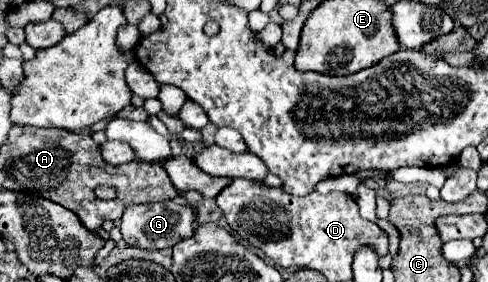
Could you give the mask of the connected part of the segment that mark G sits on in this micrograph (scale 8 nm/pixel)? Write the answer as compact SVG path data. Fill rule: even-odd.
M177 200L169 202L157 202L157 204L139 204L139 206L129 206L123 212L121 218L121 234L127 246L139 246L139 248L173 248L177 240L189 238L193 234L197 220L197 212Z

